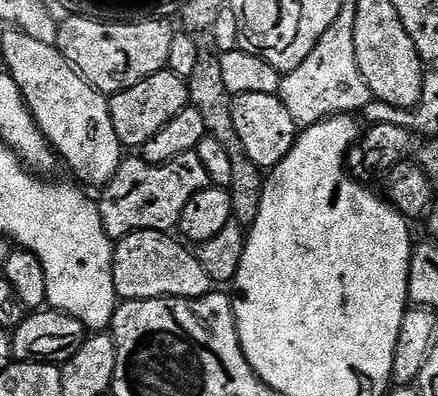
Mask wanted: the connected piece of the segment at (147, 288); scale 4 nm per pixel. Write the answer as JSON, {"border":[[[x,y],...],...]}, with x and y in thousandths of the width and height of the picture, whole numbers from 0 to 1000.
{"border":[[[352,581],[299,586],[263,609],[256,631],[256,689],[260,732],[276,760],[372,747],[450,758],[473,747],[489,727],[479,692],[461,682],[454,644],[436,624],[422,621],[400,593]]]}

